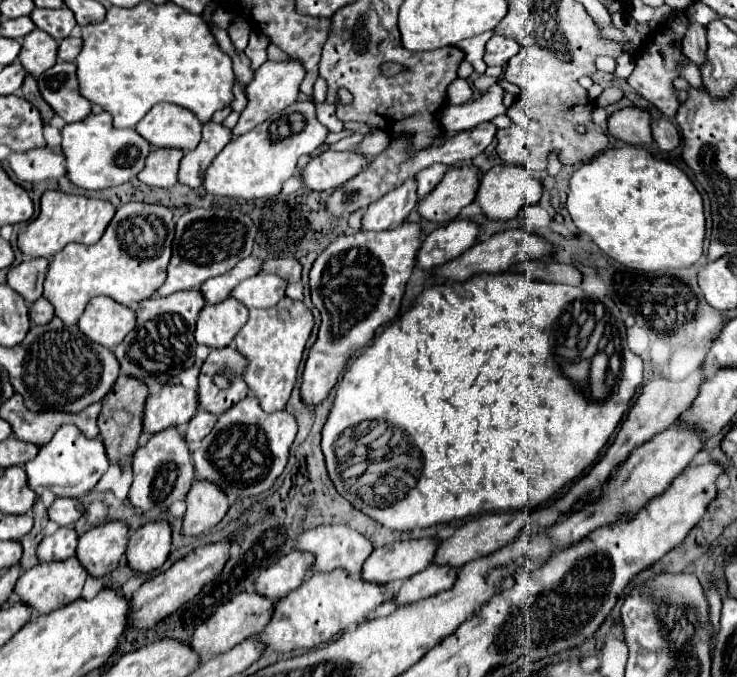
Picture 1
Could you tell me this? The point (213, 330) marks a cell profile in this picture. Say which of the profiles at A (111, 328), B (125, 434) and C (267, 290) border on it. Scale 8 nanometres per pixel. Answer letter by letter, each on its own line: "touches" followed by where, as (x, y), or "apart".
A: apart
B: apart
C: touches (240, 302)

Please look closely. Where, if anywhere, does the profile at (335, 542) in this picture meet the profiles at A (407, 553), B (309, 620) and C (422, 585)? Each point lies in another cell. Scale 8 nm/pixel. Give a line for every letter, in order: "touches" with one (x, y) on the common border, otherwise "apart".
A: touches (365, 561)
B: touches (335, 569)
C: apart

